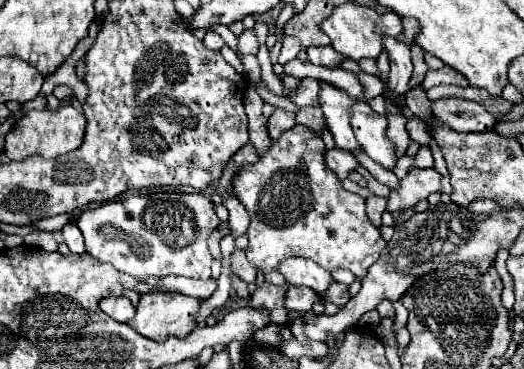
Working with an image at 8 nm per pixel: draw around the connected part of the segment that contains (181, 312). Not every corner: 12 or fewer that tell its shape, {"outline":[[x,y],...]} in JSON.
{"outline":[[144,293],[128,321],[162,341],[198,327],[206,299],[184,293]]}

